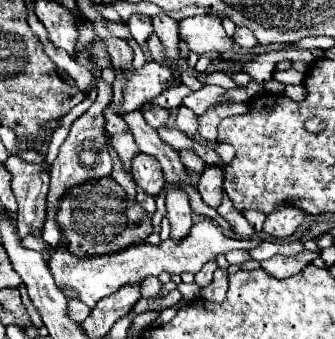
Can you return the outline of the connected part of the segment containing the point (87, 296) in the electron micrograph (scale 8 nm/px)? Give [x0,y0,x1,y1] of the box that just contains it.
[48,219,262,307]

